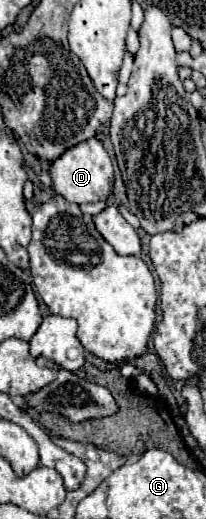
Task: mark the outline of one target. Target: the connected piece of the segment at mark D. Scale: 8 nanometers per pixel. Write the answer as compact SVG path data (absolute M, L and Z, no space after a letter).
M96 137L76 143L74 147L66 149L58 159L54 159L50 163L50 177L52 177L52 189L70 203L80 205L80 203L106 201L112 195L112 183L114 183L112 161Z

